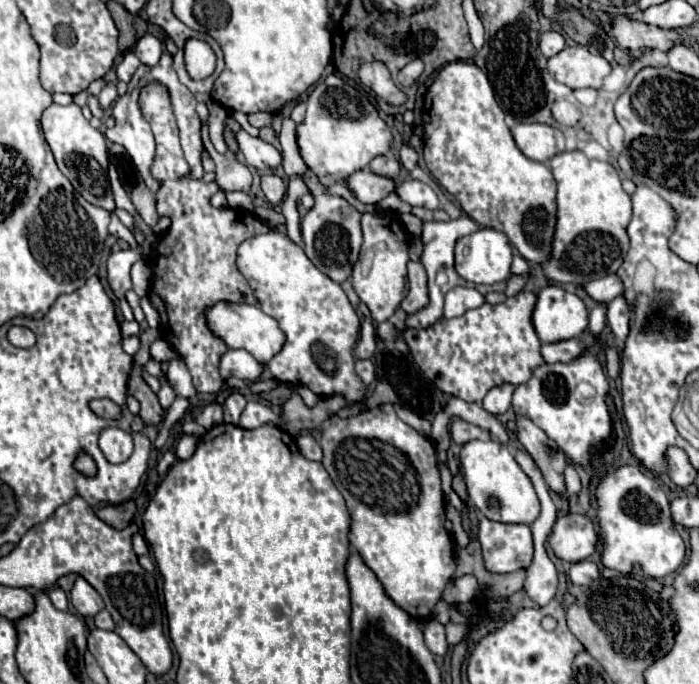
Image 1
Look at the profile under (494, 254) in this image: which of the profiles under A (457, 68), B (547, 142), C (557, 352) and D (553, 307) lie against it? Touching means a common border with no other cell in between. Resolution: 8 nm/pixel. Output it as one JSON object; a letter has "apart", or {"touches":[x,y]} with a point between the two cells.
{"A":{"touches":[504,232]},"B":"apart","C":"apart","D":"apart"}

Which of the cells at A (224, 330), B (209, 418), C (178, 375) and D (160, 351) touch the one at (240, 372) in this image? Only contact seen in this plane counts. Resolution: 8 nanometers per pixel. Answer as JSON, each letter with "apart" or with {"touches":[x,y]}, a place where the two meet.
{"A":{"touches":[250,354]},"B":"apart","C":"apart","D":"apart"}

